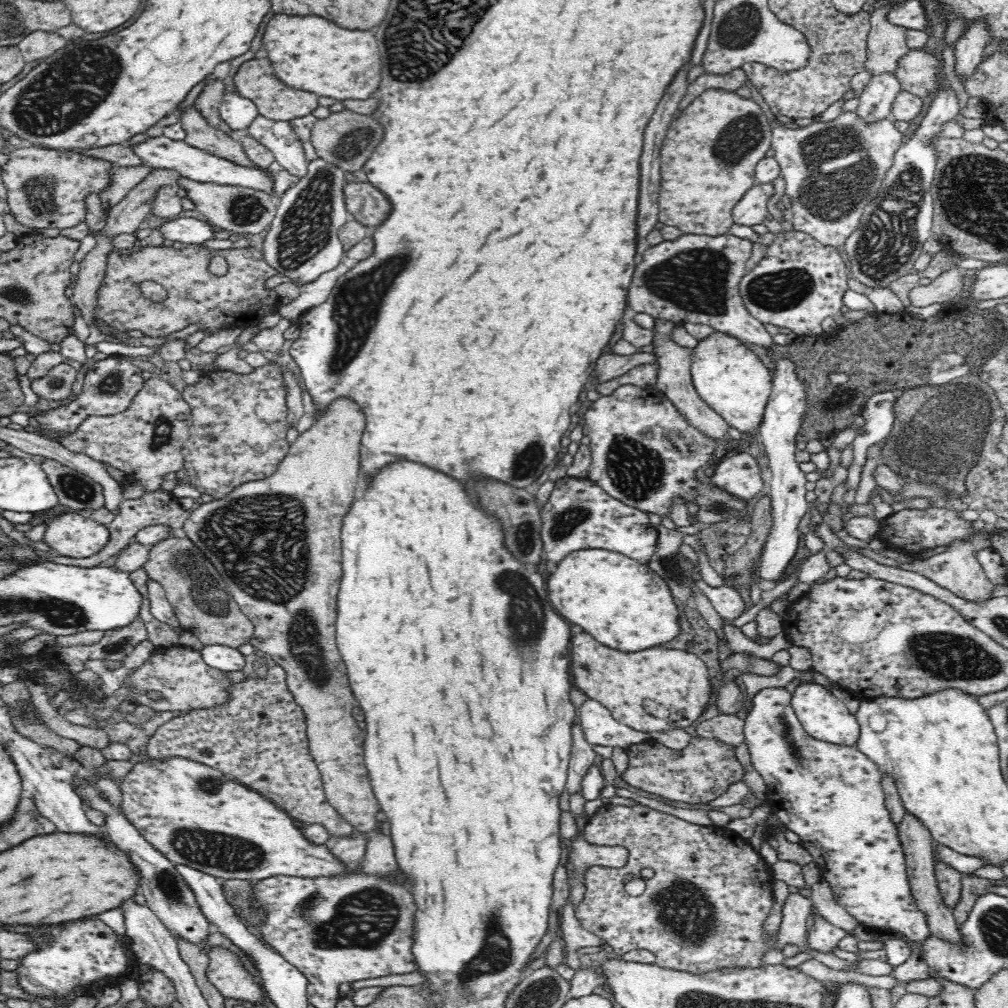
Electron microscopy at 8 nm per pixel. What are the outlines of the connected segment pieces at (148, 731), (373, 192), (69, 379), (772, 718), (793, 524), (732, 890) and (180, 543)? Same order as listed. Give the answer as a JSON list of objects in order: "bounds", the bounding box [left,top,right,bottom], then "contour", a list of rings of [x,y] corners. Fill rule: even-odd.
[{"bounds":[103,710,188,754],"contour":[[[188,710],[176,712],[158,712],[150,721],[141,721],[139,724],[122,720],[103,729],[107,732],[110,742],[126,744],[133,754],[147,754],[147,742],[156,730],[174,717],[185,715]]]},{"bounds":[343,182,390,226],"contour":[[[348,182],[343,191],[348,212],[363,225],[380,226],[390,216],[390,200],[369,182]]]},{"bounds":[31,364,77,400],"contour":[[[58,364],[48,374],[31,380],[32,390],[46,400],[68,400],[72,396],[72,384],[77,371],[68,364]]]},{"bounds":[744,688,931,940],"contour":[[[764,688],[760,690],[753,697],[753,708],[747,714],[744,722],[744,742],[748,746],[751,763],[761,774],[766,784],[766,802],[778,806],[780,810],[786,810],[790,816],[796,816],[798,820],[802,820],[802,822],[788,822],[786,824],[788,826],[787,830],[796,832],[800,836],[801,841],[799,843],[812,855],[813,861],[819,864],[822,870],[821,879],[829,884],[832,896],[837,898],[837,903],[843,906],[859,924],[866,930],[870,929],[870,932],[880,932],[880,934],[896,934],[896,932],[900,932],[908,940],[925,940],[926,936],[931,935],[930,927],[928,927],[928,921],[926,921],[926,913],[918,909],[918,905],[916,905],[916,901],[914,901],[914,897],[912,896],[912,889],[910,889],[910,883],[908,882],[908,873],[906,873],[906,855],[904,855],[904,849],[902,849],[902,843],[900,843],[897,825],[892,822],[890,812],[886,809],[884,789],[881,785],[883,775],[881,770],[872,759],[868,758],[866,754],[862,753],[854,745],[836,745],[832,742],[825,743],[820,739],[812,738],[803,729],[802,723],[798,720],[790,704],[792,696],[784,688]]]},{"bounds":[758,357,809,582],"contour":[[[786,357],[775,362],[773,387],[758,428],[758,438],[765,447],[769,458],[768,467],[772,472],[770,482],[772,526],[759,562],[758,577],[778,582],[796,554],[800,540],[798,523],[809,507],[809,502],[806,500],[807,480],[796,461],[796,441],[800,438],[802,420],[807,410],[806,391],[794,366],[794,361]]]},{"bounds":[575,804,778,974],"contour":[[[603,804],[592,816],[583,829],[583,837],[586,842],[598,846],[623,846],[628,850],[628,860],[623,867],[610,868],[600,865],[589,866],[584,871],[584,896],[583,899],[575,906],[575,917],[580,921],[582,928],[593,932],[599,936],[608,949],[614,950],[617,954],[626,954],[633,950],[646,949],[654,953],[656,963],[659,967],[683,970],[694,974],[704,974],[716,969],[725,969],[728,967],[740,968],[758,968],[762,966],[762,958],[764,954],[776,944],[778,934],[766,937],[764,929],[766,918],[770,916],[770,910],[774,906],[774,893],[772,890],[772,882],[776,879],[772,874],[770,865],[762,859],[760,853],[755,851],[748,839],[740,836],[740,834],[715,825],[698,826],[698,824],[690,824],[661,811],[652,809],[646,805],[614,805]],[[630,878],[642,878],[646,887],[645,891],[638,896],[628,895],[624,889],[624,884]]]},{"bounds":[144,535,254,649],"contour":[[[173,535],[157,542],[144,568],[148,579],[164,588],[183,630],[191,632],[204,645],[220,644],[237,649],[254,634],[253,623],[230,596],[218,570],[187,536]]]}]

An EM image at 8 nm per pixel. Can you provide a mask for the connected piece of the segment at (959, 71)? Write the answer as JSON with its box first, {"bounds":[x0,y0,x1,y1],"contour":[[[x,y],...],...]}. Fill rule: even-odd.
{"bounds":[955,20,990,83],"contour":[[[986,20],[970,23],[955,44],[955,73],[963,83],[970,78],[982,62],[984,47],[988,46],[990,38],[990,25]]]}

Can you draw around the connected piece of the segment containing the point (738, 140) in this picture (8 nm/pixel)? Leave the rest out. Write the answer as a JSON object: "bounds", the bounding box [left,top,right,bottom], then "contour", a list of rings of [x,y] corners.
{"bounds":[659,89,773,237],"contour":[[[711,89],[699,95],[692,108],[682,110],[682,116],[672,122],[666,132],[660,162],[662,162],[662,188],[660,188],[659,221],[672,226],[683,234],[706,235],[707,237],[728,234],[734,224],[732,210],[755,182],[755,168],[771,148],[773,131],[766,114],[754,100],[741,98],[731,91]]]}

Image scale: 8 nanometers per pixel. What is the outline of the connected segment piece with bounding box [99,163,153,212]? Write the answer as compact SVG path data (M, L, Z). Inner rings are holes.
M112 164L109 170L109 185L99 192L100 201L105 211L119 204L136 184L140 184L153 168L148 165L118 166Z

